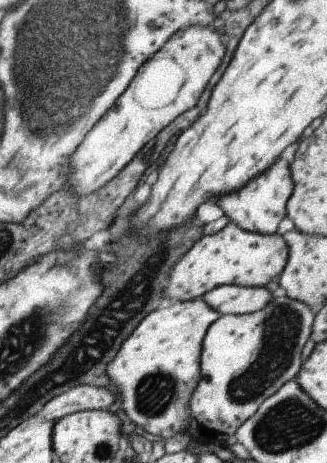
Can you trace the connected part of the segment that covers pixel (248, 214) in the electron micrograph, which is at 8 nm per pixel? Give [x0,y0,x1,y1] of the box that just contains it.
[217,160,292,235]

